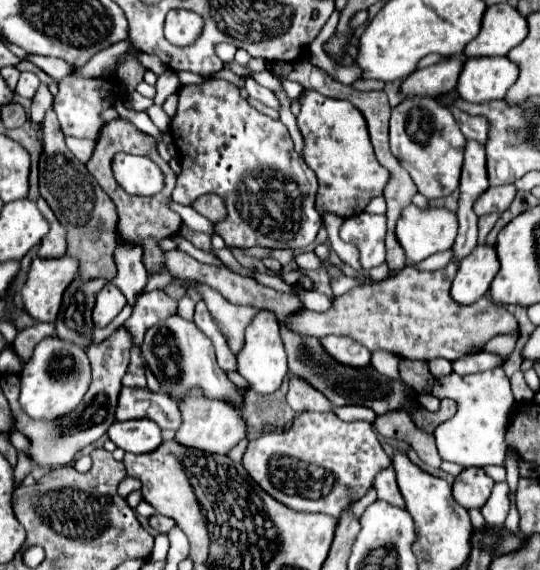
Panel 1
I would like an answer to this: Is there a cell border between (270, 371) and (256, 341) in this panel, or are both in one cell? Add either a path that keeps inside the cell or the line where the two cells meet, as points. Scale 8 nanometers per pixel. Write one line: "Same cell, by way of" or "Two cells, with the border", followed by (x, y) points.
Same cell, by way of (262, 356)

